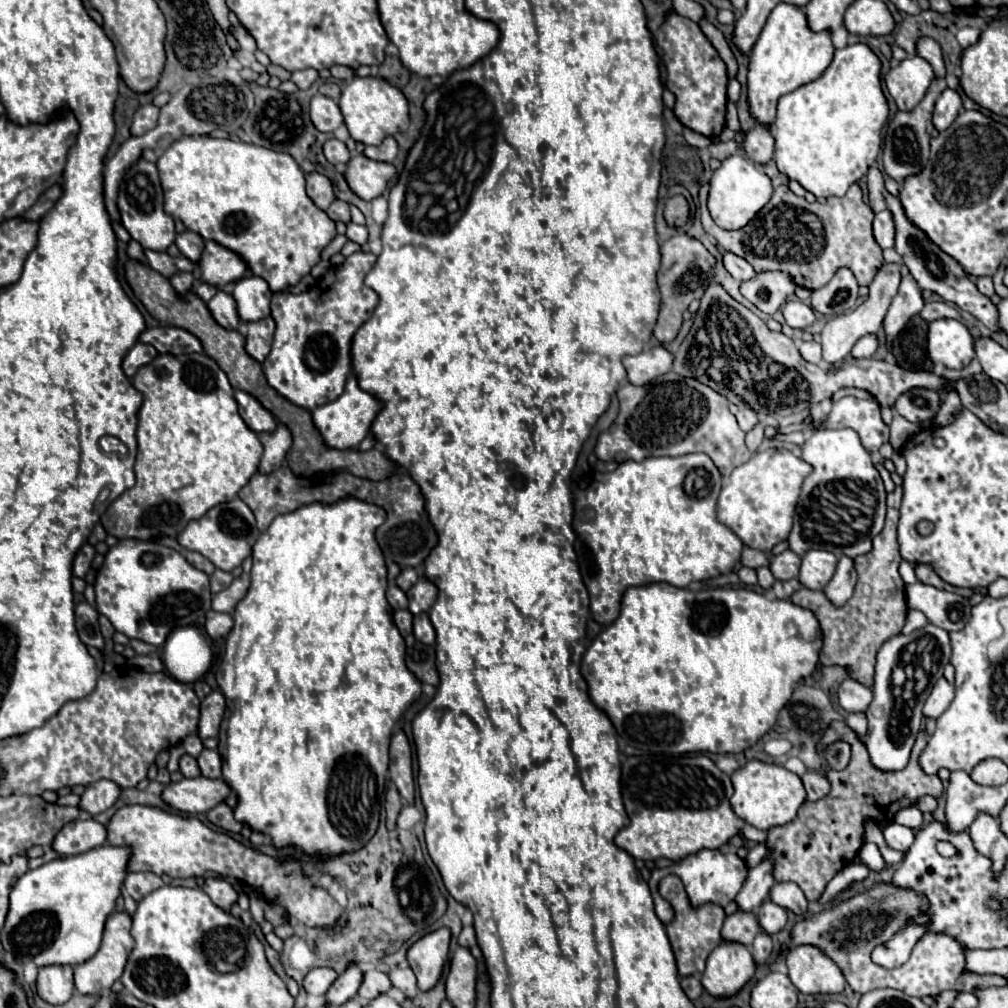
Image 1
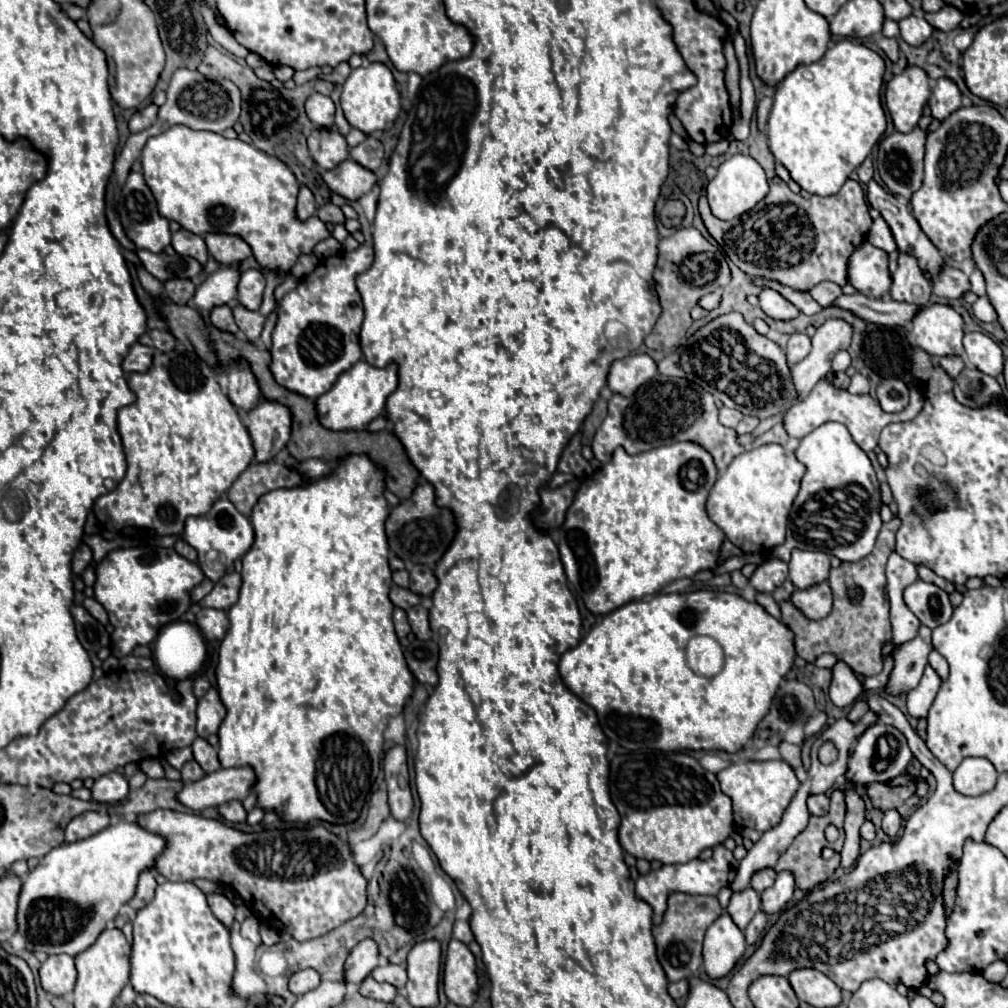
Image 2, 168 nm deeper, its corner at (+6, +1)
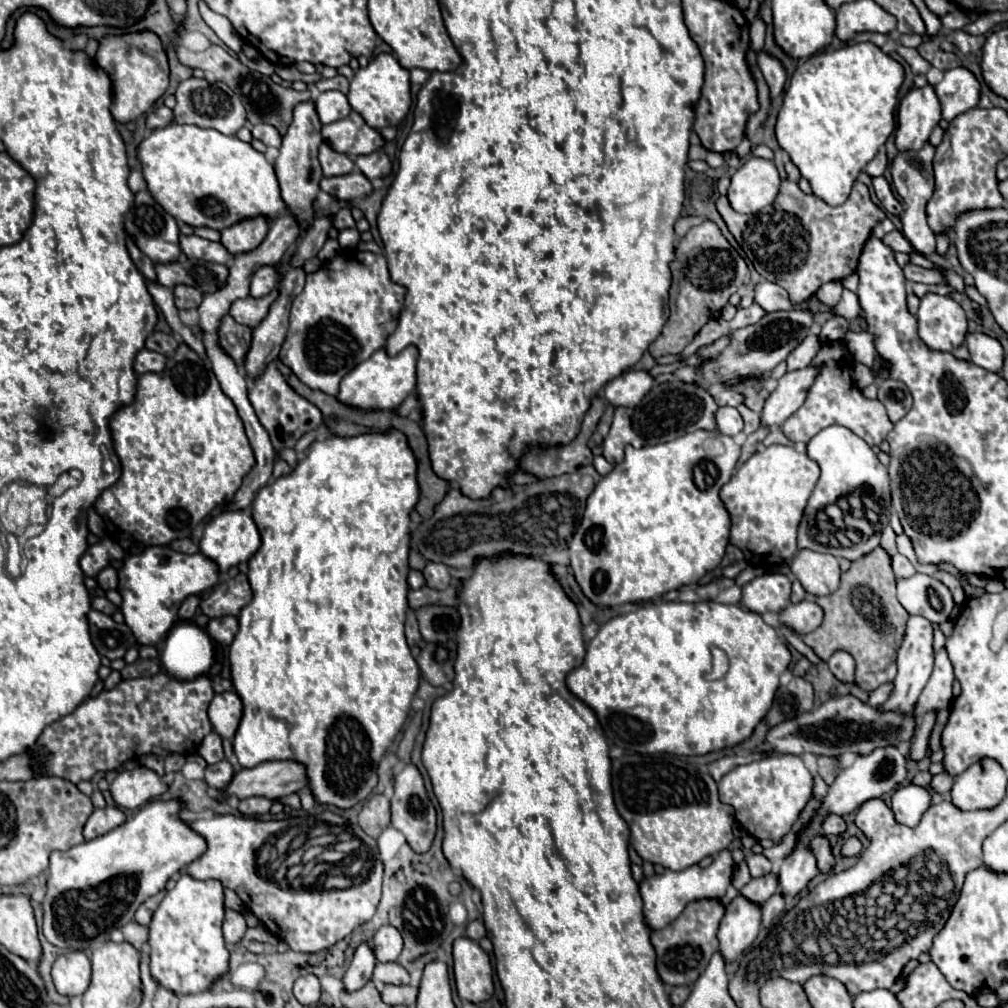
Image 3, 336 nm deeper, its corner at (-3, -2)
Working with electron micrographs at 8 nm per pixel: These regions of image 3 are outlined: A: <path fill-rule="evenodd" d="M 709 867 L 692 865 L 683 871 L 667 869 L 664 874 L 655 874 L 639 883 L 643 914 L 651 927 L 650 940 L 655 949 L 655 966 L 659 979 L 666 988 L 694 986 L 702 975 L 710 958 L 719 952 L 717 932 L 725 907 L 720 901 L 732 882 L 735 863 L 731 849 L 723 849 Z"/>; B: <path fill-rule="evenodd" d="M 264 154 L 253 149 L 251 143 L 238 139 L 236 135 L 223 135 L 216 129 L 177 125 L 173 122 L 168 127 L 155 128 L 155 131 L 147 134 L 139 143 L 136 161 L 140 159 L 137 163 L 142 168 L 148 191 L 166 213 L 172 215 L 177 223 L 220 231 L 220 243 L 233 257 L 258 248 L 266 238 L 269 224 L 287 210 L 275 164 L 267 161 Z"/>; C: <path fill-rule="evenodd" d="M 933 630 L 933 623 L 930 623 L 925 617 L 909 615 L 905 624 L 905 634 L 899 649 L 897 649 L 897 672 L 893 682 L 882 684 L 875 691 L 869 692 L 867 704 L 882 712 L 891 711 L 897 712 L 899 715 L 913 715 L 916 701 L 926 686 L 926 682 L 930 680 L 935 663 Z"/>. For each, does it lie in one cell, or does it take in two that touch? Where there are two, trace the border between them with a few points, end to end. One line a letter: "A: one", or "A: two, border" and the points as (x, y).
A: two, border (719, 900), (717, 898), (694, 899), (666, 926), (651, 930)
B: two, border (270, 222), (263, 216), (244, 218), (232, 226), (224, 228), (221, 232)
C: two, border (892, 683), (889, 694), (876, 707)

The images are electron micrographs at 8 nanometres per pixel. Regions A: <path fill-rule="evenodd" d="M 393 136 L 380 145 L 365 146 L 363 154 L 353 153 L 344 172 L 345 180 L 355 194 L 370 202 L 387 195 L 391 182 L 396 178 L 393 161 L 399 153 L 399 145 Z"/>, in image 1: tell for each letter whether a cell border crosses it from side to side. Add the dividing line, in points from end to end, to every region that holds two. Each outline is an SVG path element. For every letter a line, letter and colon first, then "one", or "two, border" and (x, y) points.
A: two, border (363, 154), (371, 159), (392, 164)

